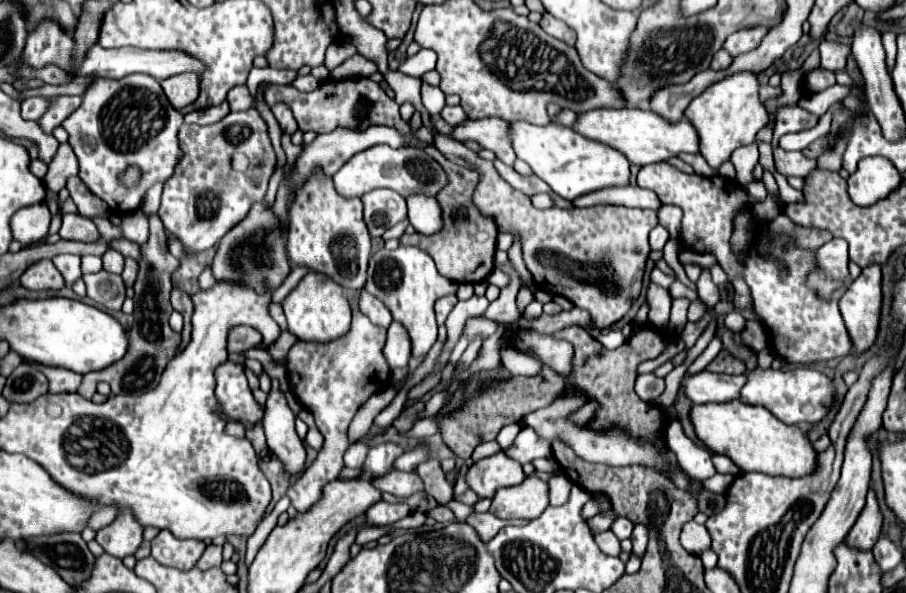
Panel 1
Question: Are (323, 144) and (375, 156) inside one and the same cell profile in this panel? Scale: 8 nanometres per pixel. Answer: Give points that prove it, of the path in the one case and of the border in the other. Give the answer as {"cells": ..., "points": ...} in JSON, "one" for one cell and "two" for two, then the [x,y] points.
{"cells":"two","points":[[333,176],[354,155],[370,147],[384,144],[393,148],[402,148],[408,145]]}

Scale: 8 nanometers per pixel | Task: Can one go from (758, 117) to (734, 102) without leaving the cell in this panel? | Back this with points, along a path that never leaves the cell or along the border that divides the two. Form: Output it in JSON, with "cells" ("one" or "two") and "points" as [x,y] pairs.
{"cells":"one","points":[[740,115]]}

